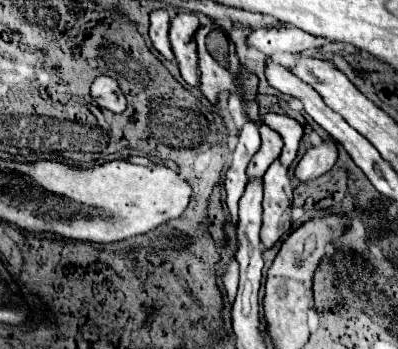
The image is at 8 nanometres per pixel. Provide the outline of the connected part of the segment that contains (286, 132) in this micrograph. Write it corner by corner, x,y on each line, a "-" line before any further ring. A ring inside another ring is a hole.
275,112
265,114
265,116
263,116
263,122
269,124
273,130
281,132
283,142
285,142
283,152
281,152
281,162
289,168
291,162
293,162
295,156
297,156
299,142
301,142
301,138
303,138
303,134
305,134
305,132
303,132
303,126
301,126
297,120
289,118
289,116
285,116
285,114
275,114

